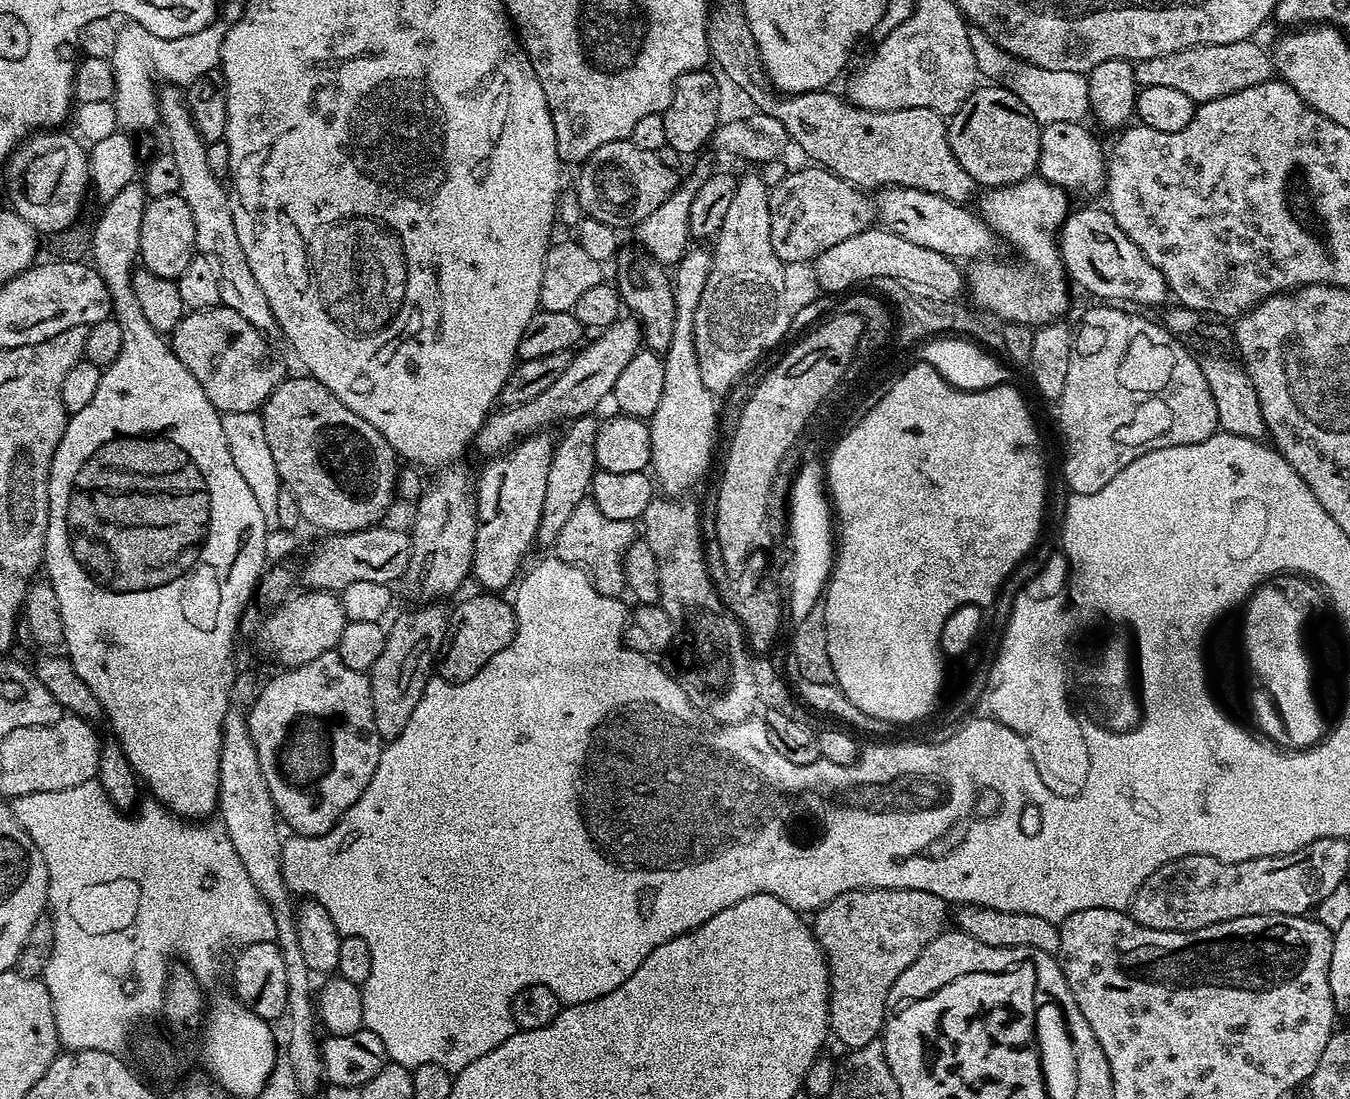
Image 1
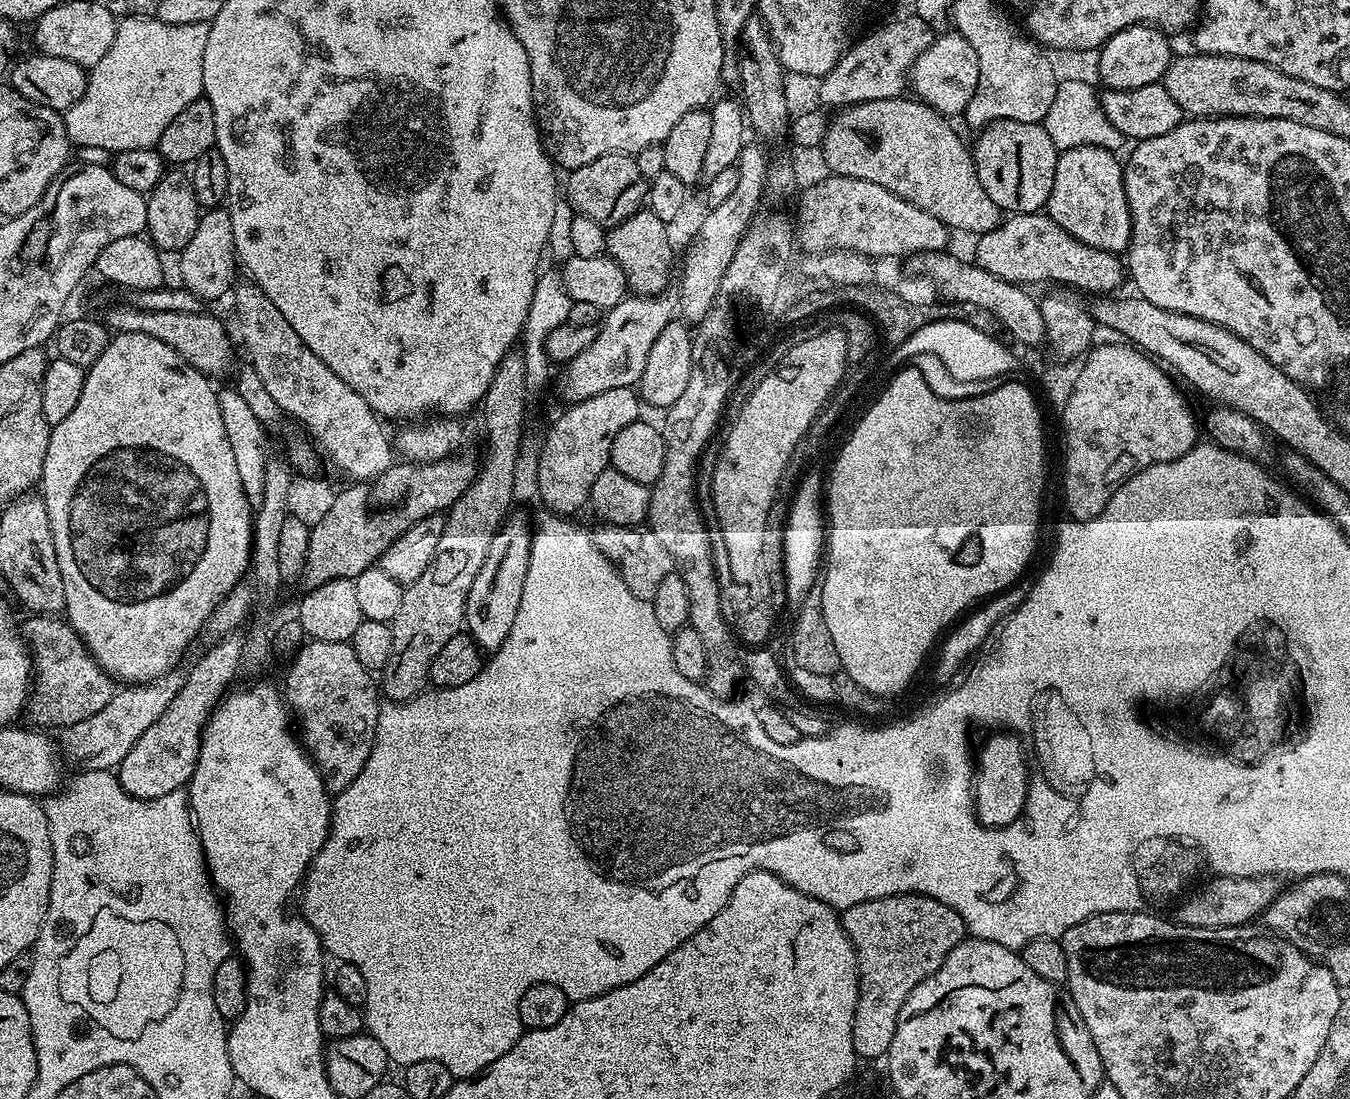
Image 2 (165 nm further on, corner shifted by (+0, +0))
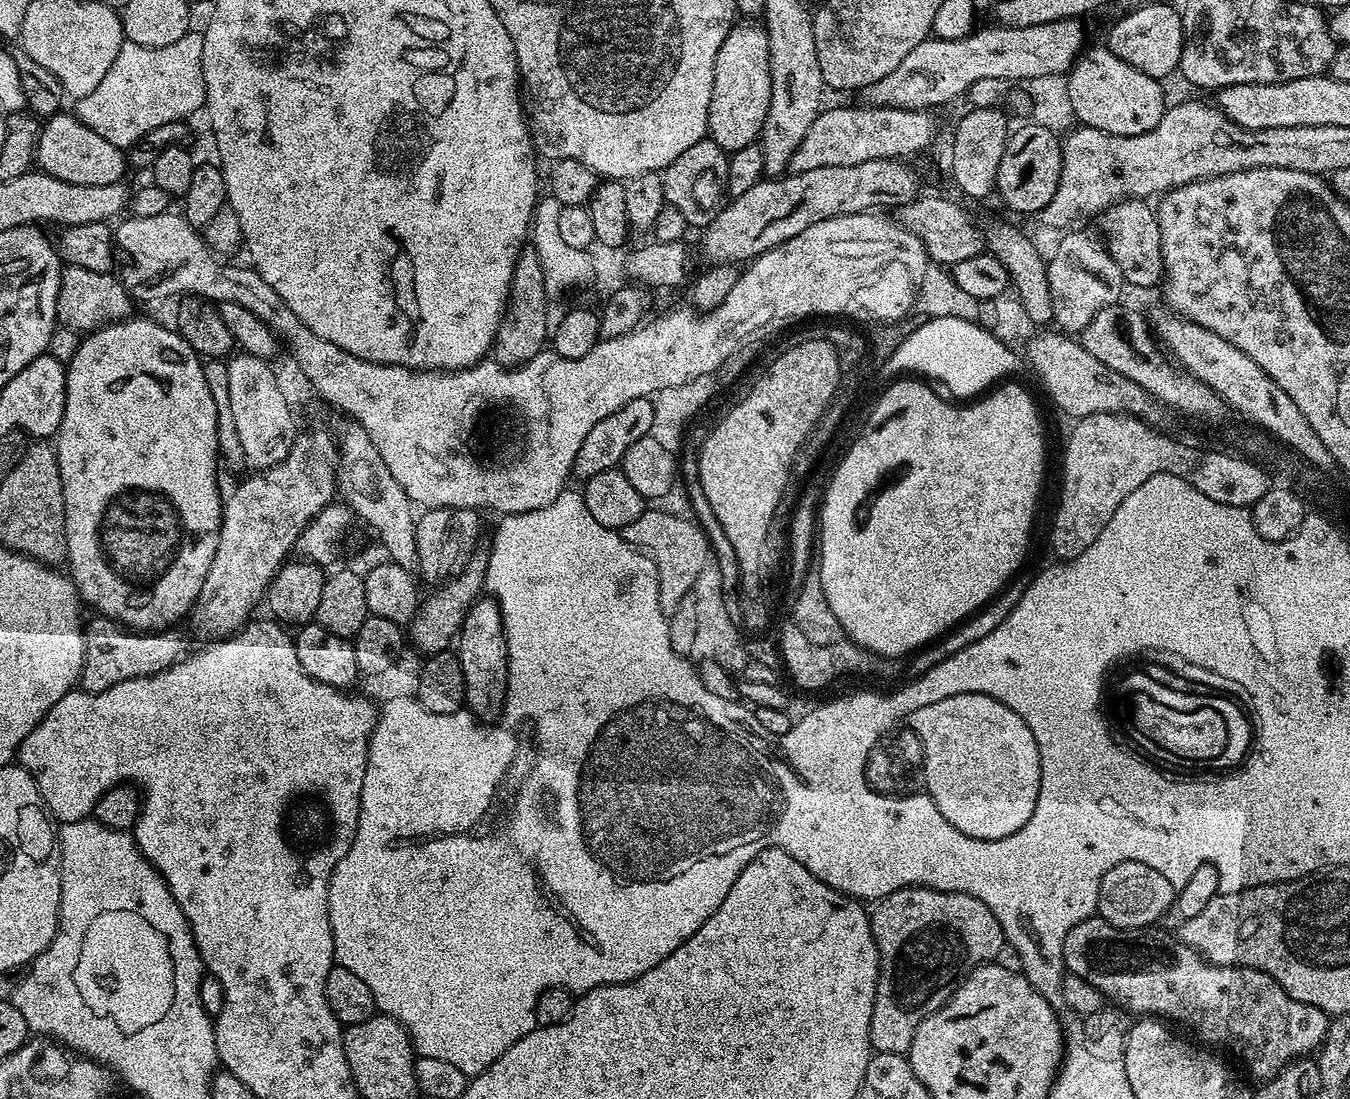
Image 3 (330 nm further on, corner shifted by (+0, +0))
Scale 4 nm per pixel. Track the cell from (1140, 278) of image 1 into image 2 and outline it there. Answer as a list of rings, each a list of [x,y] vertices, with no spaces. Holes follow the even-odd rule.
[[[1040,212],[1009,215],[994,230],[979,233],[975,240],[974,263],[990,274],[998,274],[998,278],[1011,284],[1033,286],[1043,280],[1053,280],[1056,286],[1073,284],[1084,292],[1112,294],[1126,280],[1126,268],[1117,253],[1098,250],[1094,246],[1086,246],[1086,242],[1078,242],[1078,238],[1062,230],[1058,222]]]

